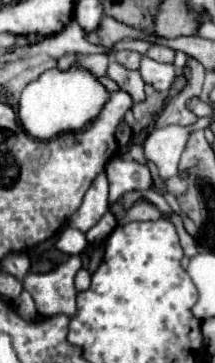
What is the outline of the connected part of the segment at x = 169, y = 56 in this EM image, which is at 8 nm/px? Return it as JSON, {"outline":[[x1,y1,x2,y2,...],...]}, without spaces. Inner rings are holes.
{"outline":[[153,45,147,51,147,57,155,59,155,61,161,61,161,63,173,63,173,55,175,55,175,51,165,47,165,45]]}

